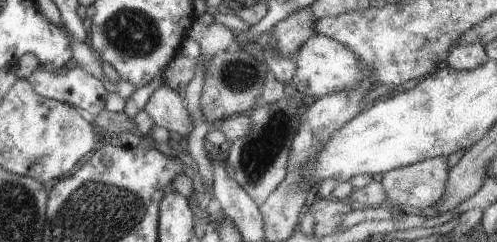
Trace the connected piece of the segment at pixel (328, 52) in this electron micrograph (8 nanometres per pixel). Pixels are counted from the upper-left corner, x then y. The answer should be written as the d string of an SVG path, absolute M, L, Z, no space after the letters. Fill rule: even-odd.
M311 35L305 43L301 43L294 56L295 72L290 85L303 96L315 98L333 91L347 91L355 87L363 77L367 77L368 71L351 51L341 43L323 35Z

